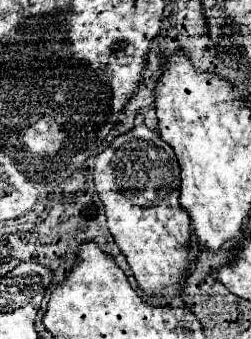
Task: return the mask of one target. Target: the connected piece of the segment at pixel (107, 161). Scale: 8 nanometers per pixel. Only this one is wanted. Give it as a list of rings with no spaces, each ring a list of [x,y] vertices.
[[[137,126],[119,134],[95,158],[95,190],[103,200],[107,224],[115,244],[125,254],[137,286],[155,294],[167,288],[181,290],[187,266],[187,242],[191,236],[191,220],[179,204],[179,164],[173,148],[161,136]]]

